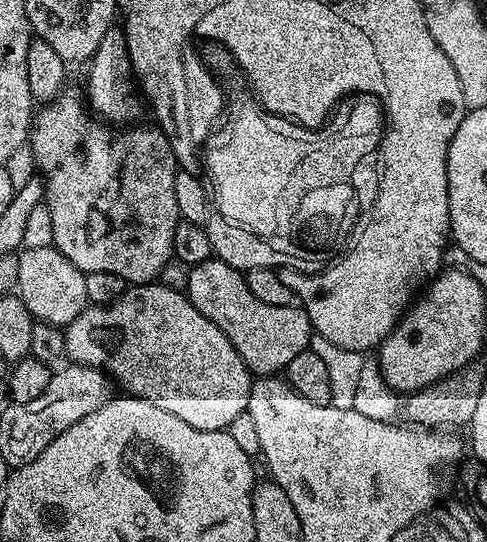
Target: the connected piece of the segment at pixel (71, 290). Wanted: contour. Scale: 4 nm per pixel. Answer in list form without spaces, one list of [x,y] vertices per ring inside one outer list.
[[[54,244],[45,248],[23,248],[17,254],[17,296],[29,308],[35,322],[46,322],[49,326],[66,328],[89,303],[85,296],[87,275],[78,270]]]

